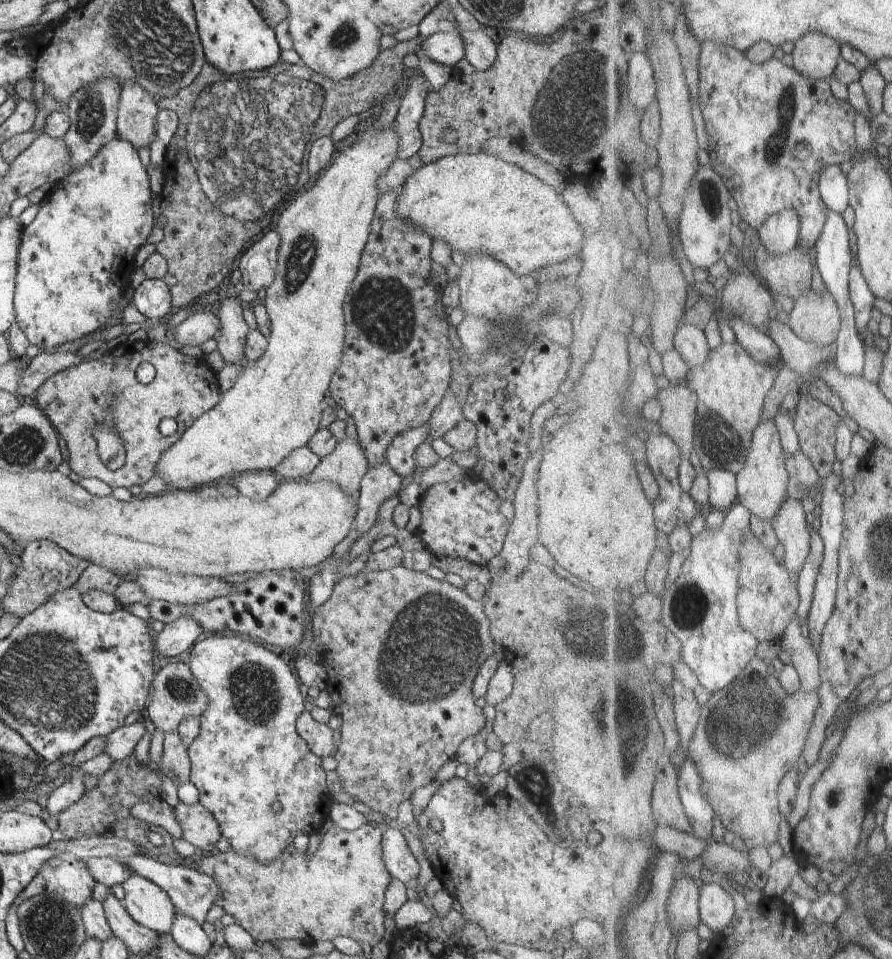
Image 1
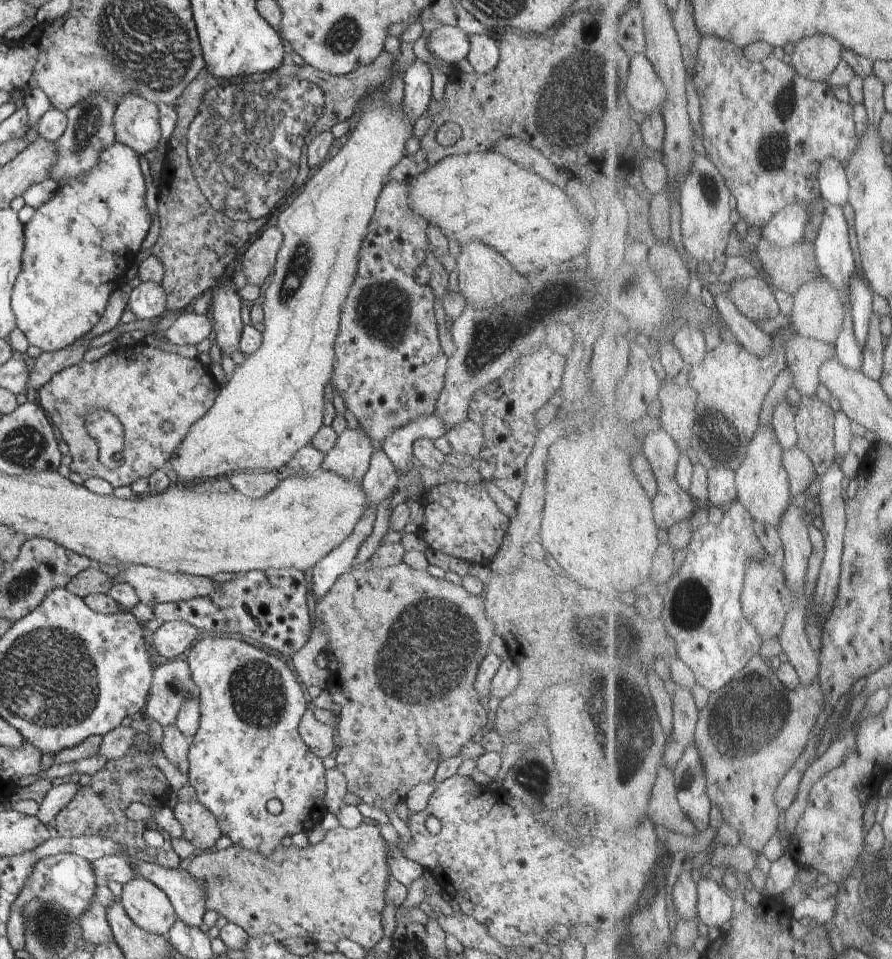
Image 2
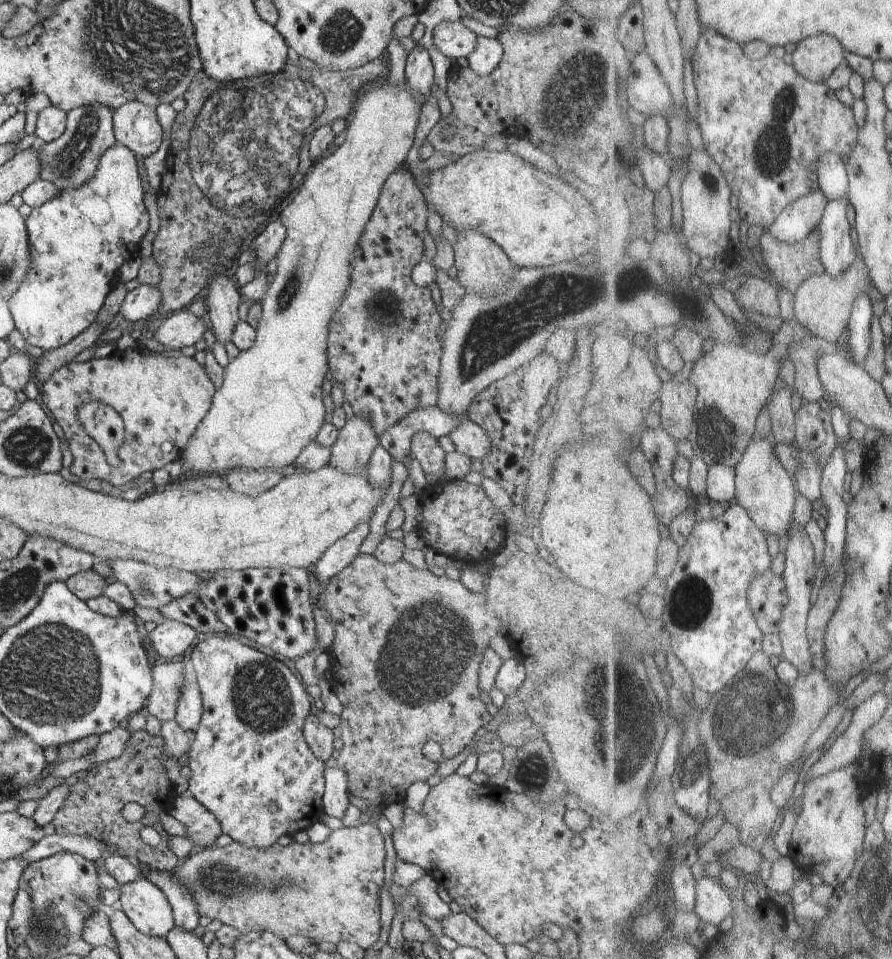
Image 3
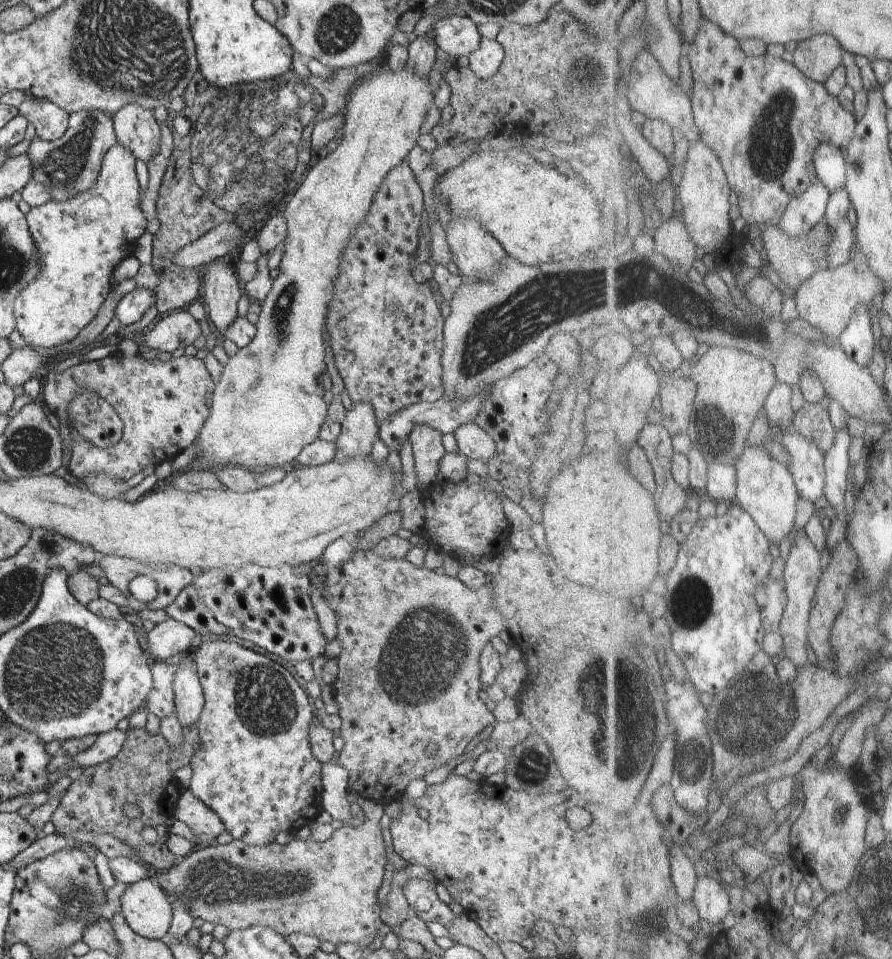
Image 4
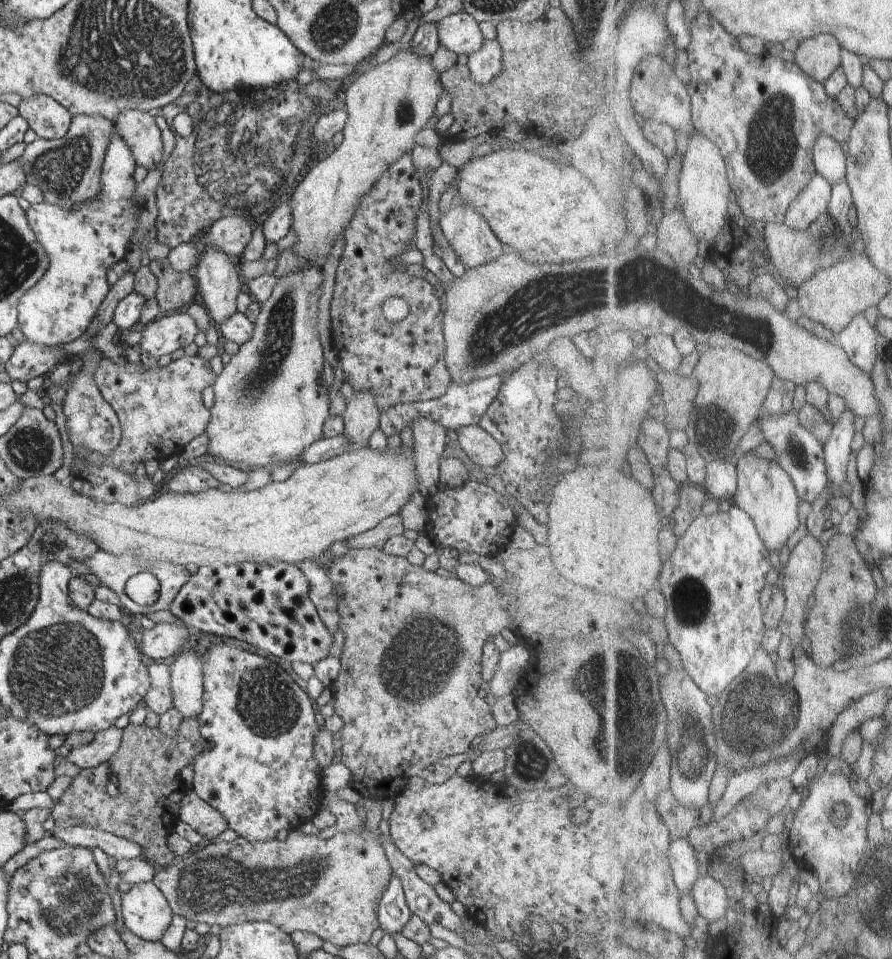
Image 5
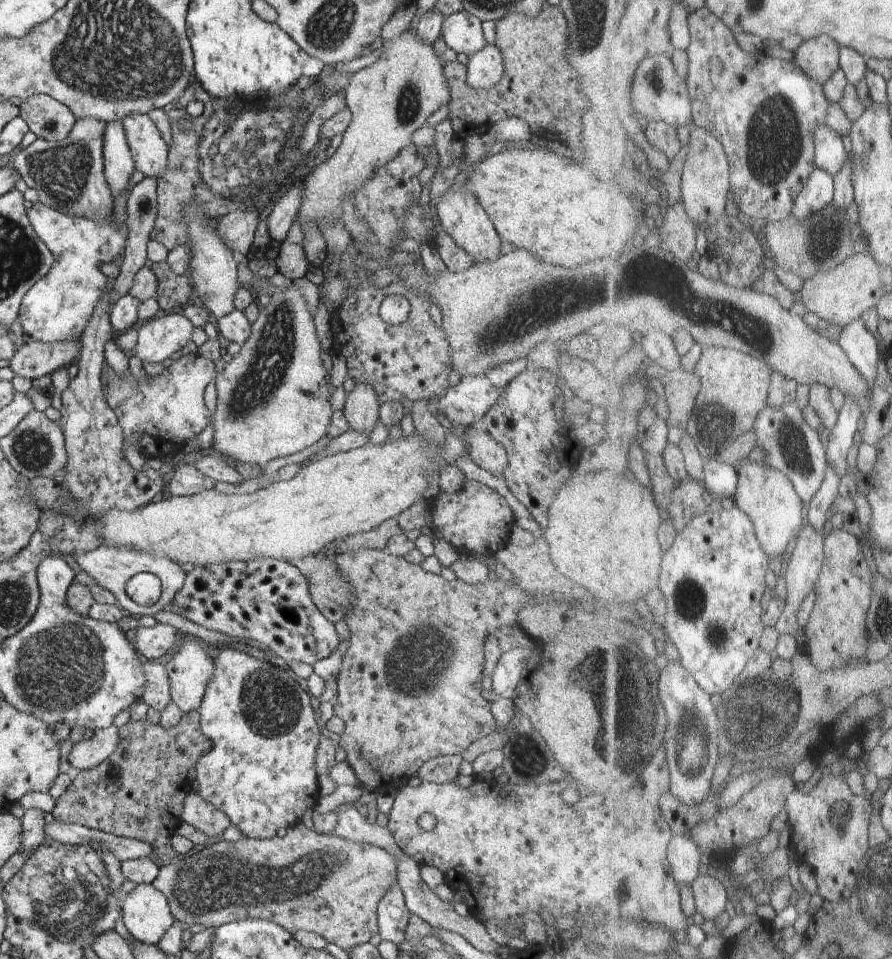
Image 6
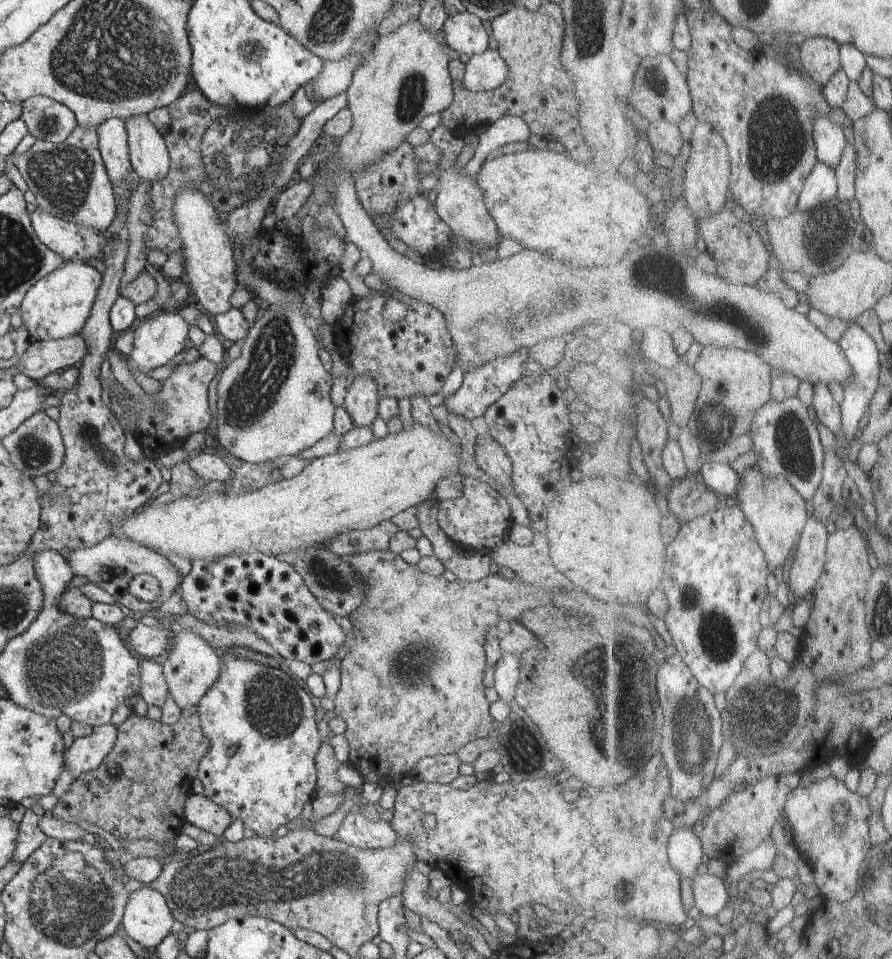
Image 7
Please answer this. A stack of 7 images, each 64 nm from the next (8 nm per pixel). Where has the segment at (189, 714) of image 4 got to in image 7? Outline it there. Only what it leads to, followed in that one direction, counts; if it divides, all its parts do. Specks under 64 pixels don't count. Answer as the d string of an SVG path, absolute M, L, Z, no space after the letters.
M178 625L173 627L173 640L168 648L172 653L162 666L169 694L182 711L198 706L204 693L217 681L221 658L216 656L214 649L202 635Z

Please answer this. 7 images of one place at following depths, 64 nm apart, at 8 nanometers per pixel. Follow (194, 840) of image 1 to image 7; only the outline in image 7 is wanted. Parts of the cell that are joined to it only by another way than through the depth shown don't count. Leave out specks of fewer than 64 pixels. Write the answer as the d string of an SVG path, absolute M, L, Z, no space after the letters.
M192 794L186 798L183 808L186 822L195 827L223 838L223 832L233 823L227 810L220 808L213 800L204 795Z

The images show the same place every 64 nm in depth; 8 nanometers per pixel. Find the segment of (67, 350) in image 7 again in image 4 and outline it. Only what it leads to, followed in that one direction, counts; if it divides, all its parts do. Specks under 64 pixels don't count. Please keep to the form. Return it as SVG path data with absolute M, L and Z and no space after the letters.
M26 345L21 349L14 348L12 354L1 364L1 369L5 378L5 383L12 388L26 384L27 380L36 376L40 377L51 365L51 359L40 356L34 347Z

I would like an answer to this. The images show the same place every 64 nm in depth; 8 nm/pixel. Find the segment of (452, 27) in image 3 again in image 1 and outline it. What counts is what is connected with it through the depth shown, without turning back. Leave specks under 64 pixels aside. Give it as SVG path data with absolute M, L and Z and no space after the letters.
M459 30L434 33L421 44L422 52L426 58L430 58L438 64L455 65L465 56L465 44Z

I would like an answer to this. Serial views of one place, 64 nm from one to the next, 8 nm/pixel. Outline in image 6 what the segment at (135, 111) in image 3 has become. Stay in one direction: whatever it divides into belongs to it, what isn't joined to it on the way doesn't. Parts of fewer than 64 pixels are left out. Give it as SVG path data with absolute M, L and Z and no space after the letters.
M130 113L121 121L125 132L128 146L135 164L136 170L142 172L144 176L159 177L167 168L167 156L169 153L168 145L162 138L154 121L150 118L149 113Z

